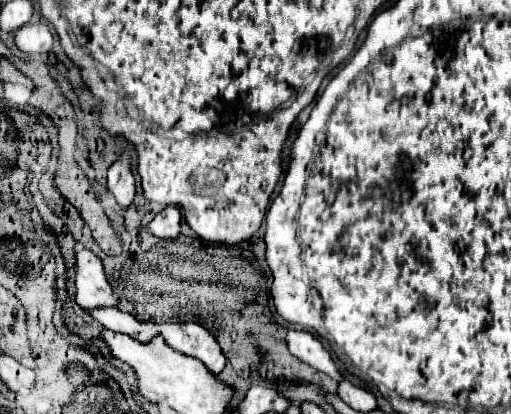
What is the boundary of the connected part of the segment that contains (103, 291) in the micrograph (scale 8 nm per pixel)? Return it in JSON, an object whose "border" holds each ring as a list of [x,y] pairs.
{"border":[[[78,247],[78,273],[76,273],[76,303],[84,309],[94,307],[118,307],[120,299],[112,291],[112,285],[104,273],[100,257],[90,249]]]}

